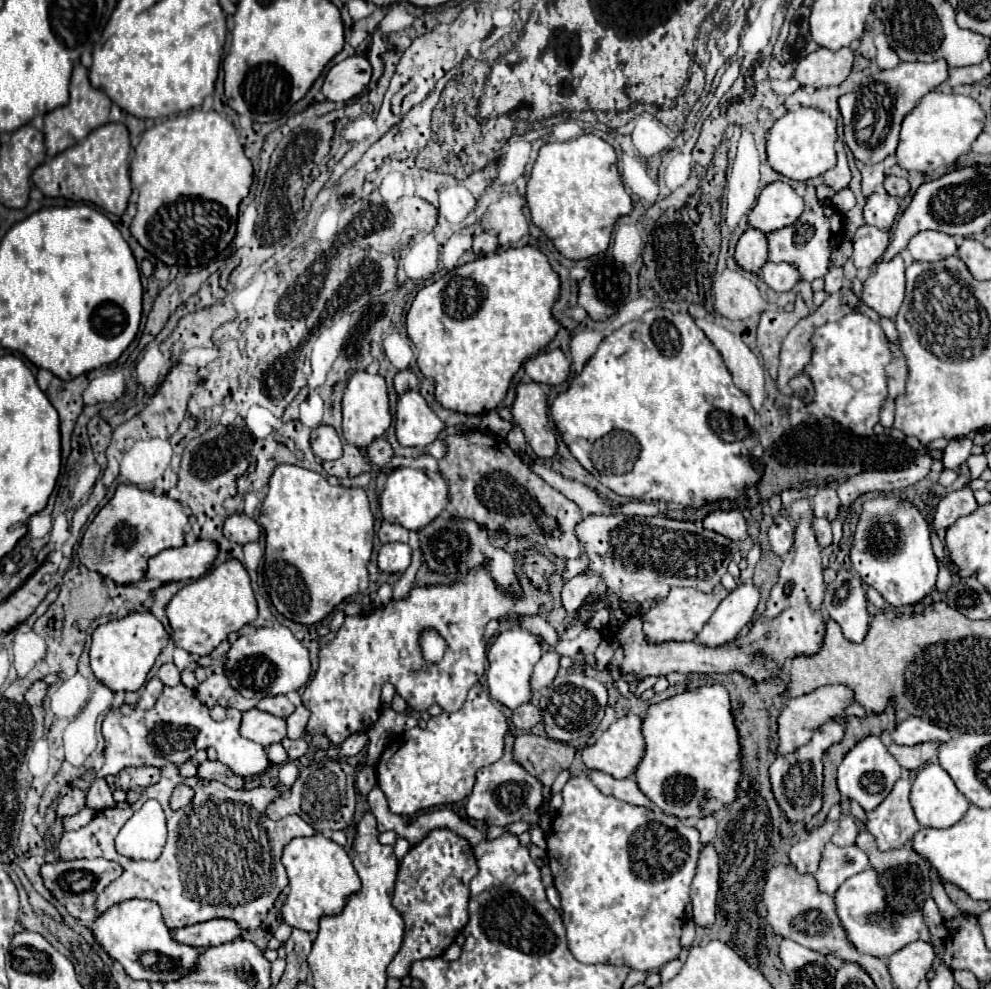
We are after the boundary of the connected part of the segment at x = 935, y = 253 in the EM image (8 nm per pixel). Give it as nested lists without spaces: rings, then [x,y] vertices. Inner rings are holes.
[[[921,231],[909,239],[907,249],[915,261],[941,261],[957,253],[957,239],[941,231]]]

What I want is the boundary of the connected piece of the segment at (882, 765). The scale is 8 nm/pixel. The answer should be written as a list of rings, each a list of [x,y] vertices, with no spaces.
[[[867,735],[843,757],[837,771],[837,785],[845,799],[849,797],[857,801],[865,811],[871,811],[889,795],[899,777],[901,777],[901,767],[895,761],[895,757],[887,751],[883,739],[879,735]]]

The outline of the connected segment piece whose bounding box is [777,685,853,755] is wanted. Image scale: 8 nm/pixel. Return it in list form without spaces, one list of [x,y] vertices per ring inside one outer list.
[[[829,685],[829,687],[815,689],[813,693],[807,693],[807,695],[801,695],[801,697],[787,699],[779,717],[777,717],[777,737],[779,737],[777,755],[793,753],[793,749],[805,745],[813,737],[813,731],[819,725],[823,725],[827,719],[839,719],[841,723],[845,723],[843,709],[849,703],[853,703],[853,693],[845,685]]]

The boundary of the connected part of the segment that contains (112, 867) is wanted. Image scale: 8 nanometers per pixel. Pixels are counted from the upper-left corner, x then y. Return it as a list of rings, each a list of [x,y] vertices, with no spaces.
[[[95,857],[95,859],[73,859],[73,861],[55,861],[55,863],[43,863],[41,865],[41,877],[45,887],[51,891],[51,895],[69,911],[71,917],[77,921],[89,925],[97,917],[95,911],[95,899],[99,893],[119,875],[123,873],[123,867],[115,861]]]

